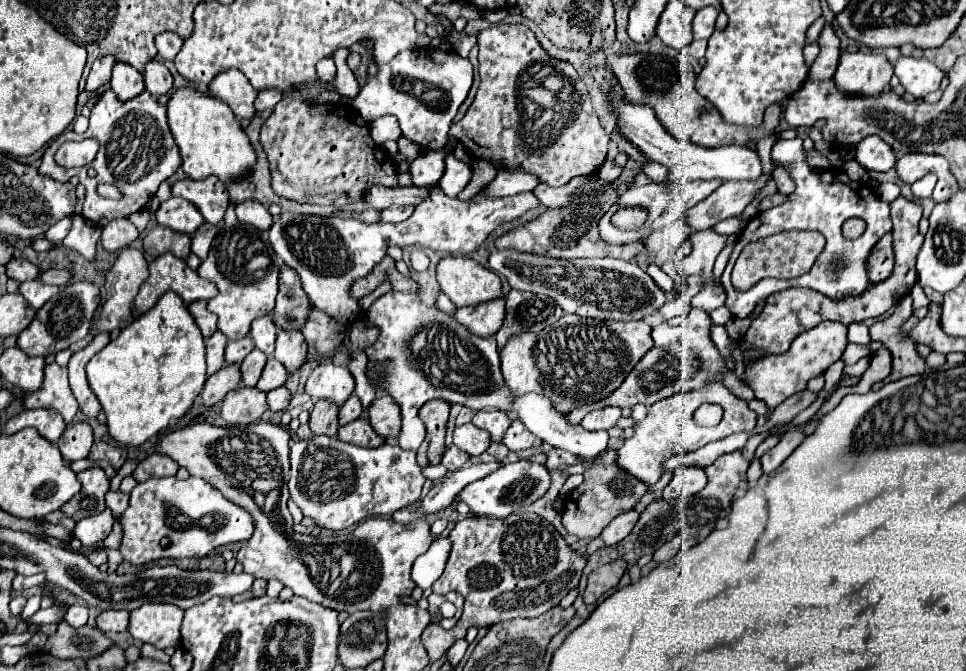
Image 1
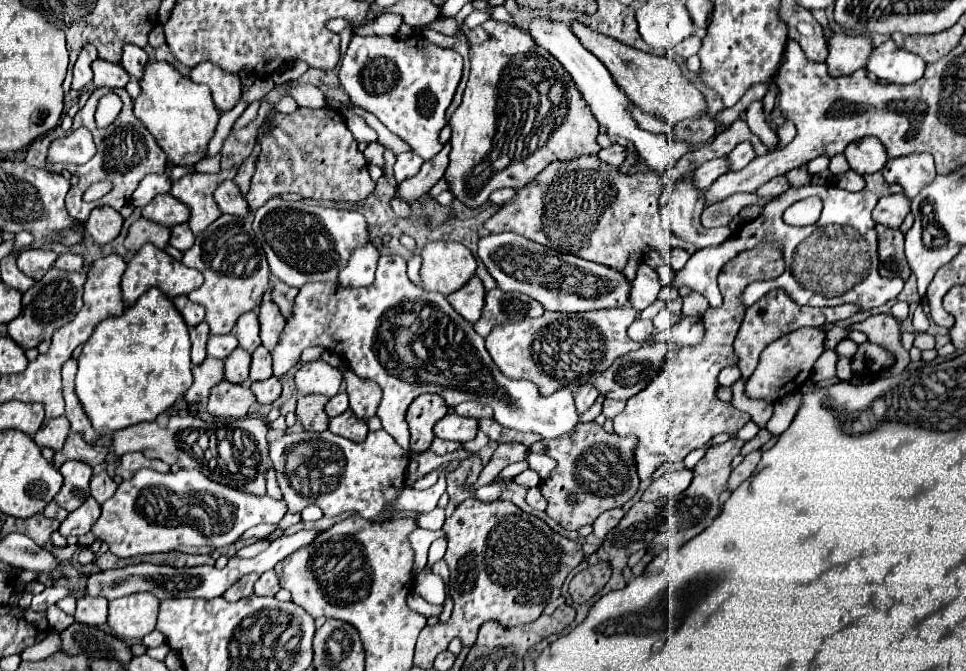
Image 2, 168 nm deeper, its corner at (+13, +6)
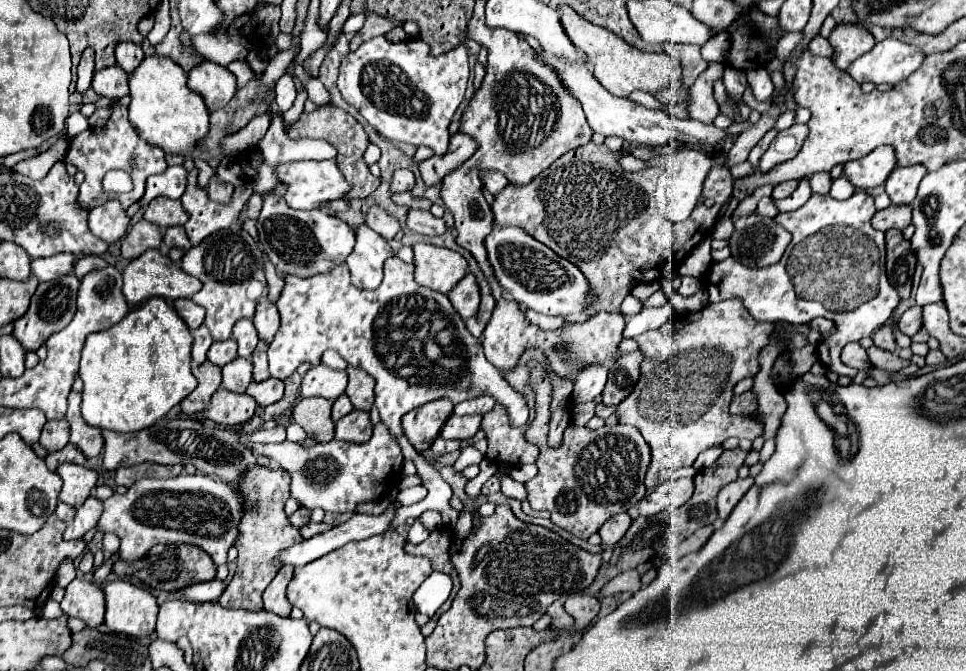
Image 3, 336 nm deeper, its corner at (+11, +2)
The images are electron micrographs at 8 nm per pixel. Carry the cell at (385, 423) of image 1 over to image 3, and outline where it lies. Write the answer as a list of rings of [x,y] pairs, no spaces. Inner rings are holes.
[[[347,367],[345,371],[349,375],[349,385],[345,393],[349,395],[353,407],[359,411],[371,411],[375,403],[375,379],[357,367]]]

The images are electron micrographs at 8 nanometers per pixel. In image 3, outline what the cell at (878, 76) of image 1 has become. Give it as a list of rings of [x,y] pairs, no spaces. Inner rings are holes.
[[[837,25],[829,35],[829,43],[833,47],[833,63],[837,69],[845,71],[857,57],[865,55],[873,49],[873,35],[859,25]]]

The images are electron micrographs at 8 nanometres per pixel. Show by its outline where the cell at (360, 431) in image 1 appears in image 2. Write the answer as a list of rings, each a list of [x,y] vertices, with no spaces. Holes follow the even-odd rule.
[[[347,409],[345,413],[331,419],[329,431],[335,435],[341,435],[345,439],[351,439],[351,441],[363,441],[367,437],[369,429],[363,419],[355,417],[355,413],[351,409]]]

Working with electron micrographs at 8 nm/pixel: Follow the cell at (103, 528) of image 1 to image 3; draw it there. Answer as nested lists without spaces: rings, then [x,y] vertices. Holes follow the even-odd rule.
[[[89,497],[79,509],[77,509],[77,515],[73,519],[73,523],[65,529],[63,533],[63,539],[69,541],[69,539],[81,539],[89,529],[93,529],[99,521],[103,513],[103,503],[95,497]]]

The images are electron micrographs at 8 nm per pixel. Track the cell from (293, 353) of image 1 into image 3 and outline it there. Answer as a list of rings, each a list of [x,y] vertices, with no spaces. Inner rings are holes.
[[[261,299],[259,305],[257,305],[257,311],[255,311],[255,317],[253,317],[253,323],[259,331],[259,339],[265,341],[265,343],[271,343],[281,321],[279,321],[279,311],[275,307],[275,303],[271,303],[269,299]]]

